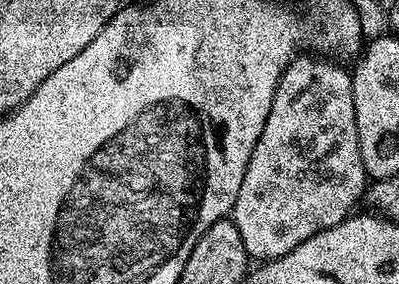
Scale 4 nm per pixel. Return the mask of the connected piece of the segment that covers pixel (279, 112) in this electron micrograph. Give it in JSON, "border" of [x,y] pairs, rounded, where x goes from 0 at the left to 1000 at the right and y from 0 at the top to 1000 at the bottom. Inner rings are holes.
{"border":[[[807,194],[757,197],[739,197],[737,211],[719,229],[717,246],[702,264],[702,292],[692,306],[692,335],[682,349],[682,377],[672,391],[672,419],[662,433],[662,461],[652,461],[652,489],[632,532],[632,560],[622,560],[622,602],[612,602],[612,644],[602,644],[602,687],[591,687],[591,715],[581,739],[591,813],[602,813],[602,842],[612,842],[619,908],[637,915],[639,905],[639,923],[647,926],[687,919],[694,905],[722,898],[742,870],[752,870],[752,856],[762,856],[762,842],[782,842],[782,827],[842,799],[842,785],[852,785],[880,761],[885,736],[877,732],[895,708],[910,704],[922,662],[912,574],[902,560],[902,504],[892,461],[892,377],[882,335],[882,278],[877,275],[880,246],[875,239],[855,243],[847,232],[855,225],[845,211],[820,208]]]}

